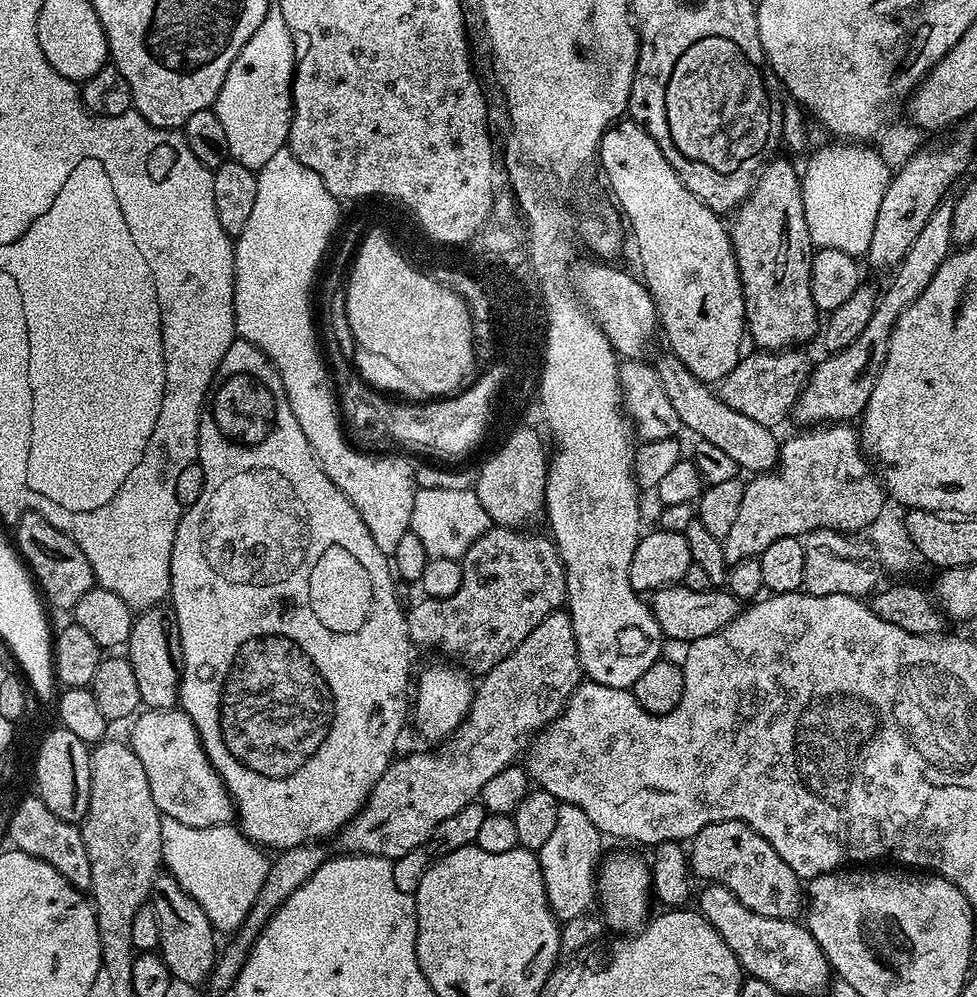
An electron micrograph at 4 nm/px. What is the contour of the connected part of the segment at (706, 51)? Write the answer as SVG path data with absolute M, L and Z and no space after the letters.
M718 36L702 38L678 58L666 86L666 116L674 146L678 146L686 158L704 164L711 172L728 173L728 166L734 164L734 160L740 160L744 165L744 158L734 158L732 148L732 134L738 134L738 121L734 115L738 93L733 90L732 82L726 82L726 64L734 64L736 60L746 68L753 64L737 45L730 48L730 40Z

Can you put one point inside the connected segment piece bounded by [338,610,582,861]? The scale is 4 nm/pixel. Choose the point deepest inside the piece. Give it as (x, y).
(528, 689)

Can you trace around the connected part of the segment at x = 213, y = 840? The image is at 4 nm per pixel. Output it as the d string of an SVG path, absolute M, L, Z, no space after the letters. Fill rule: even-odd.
M161 815L160 820L162 864L167 875L174 877L182 890L197 900L217 933L235 933L266 882L270 864L267 859L264 861L265 853L232 824L195 828L166 815Z

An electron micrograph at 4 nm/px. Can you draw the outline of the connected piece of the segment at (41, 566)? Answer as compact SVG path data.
M25 512L15 525L14 531L16 531L14 547L22 557L26 567L32 572L35 583L48 604L50 602L56 608L70 610L78 602L78 598L82 598L82 594L86 594L86 590L90 590L94 586L92 567L90 562L86 562L82 550L78 550L76 543L66 534L62 534L62 530L58 530L53 524L46 522L46 518L42 518L36 512Z

